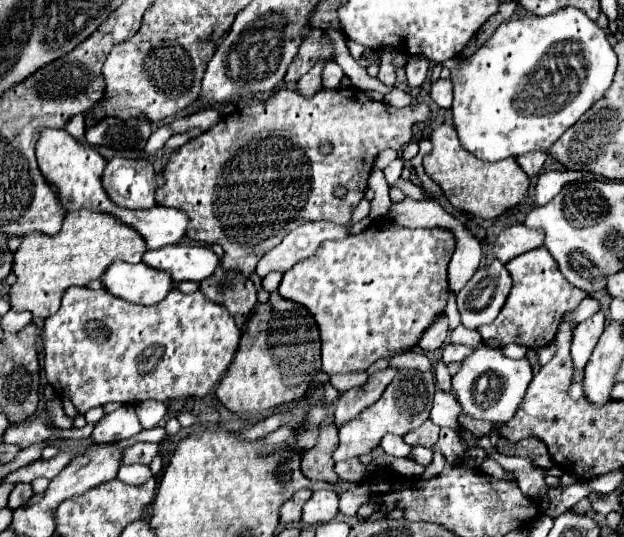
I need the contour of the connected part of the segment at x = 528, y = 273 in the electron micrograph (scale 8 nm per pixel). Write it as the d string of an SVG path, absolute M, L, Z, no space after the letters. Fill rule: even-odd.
M544 246L538 250L530 250L522 256L516 256L506 264L506 270L514 280L512 292L508 294L508 300L498 318L492 324L484 324L482 328L478 328L478 332L484 344L490 348L520 344L532 350L540 350L554 340L562 316L568 310L574 310L582 302L582 298L586 298L586 292L568 284L568 280L556 266L556 260Z

